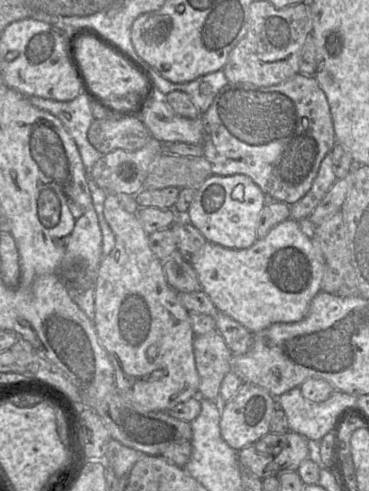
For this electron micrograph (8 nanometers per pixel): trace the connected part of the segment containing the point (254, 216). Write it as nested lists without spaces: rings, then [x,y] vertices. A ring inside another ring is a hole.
[[[211,174],[198,188],[187,210],[188,221],[212,242],[230,249],[246,249],[258,239],[259,215],[267,203],[267,196],[248,176],[234,174],[220,176]],[[237,185],[244,186],[243,196],[234,199],[232,193]]]

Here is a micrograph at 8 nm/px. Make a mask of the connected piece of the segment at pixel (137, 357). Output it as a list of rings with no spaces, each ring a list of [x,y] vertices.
[[[107,194],[103,214],[114,234],[115,245],[101,260],[93,282],[93,322],[97,335],[114,367],[115,384],[119,393],[144,410],[166,412],[175,405],[198,396],[200,378],[195,364],[195,334],[189,311],[178,299],[177,291],[169,286],[162,261],[152,252],[149,234],[145,232],[136,214],[126,211],[115,194]]]

